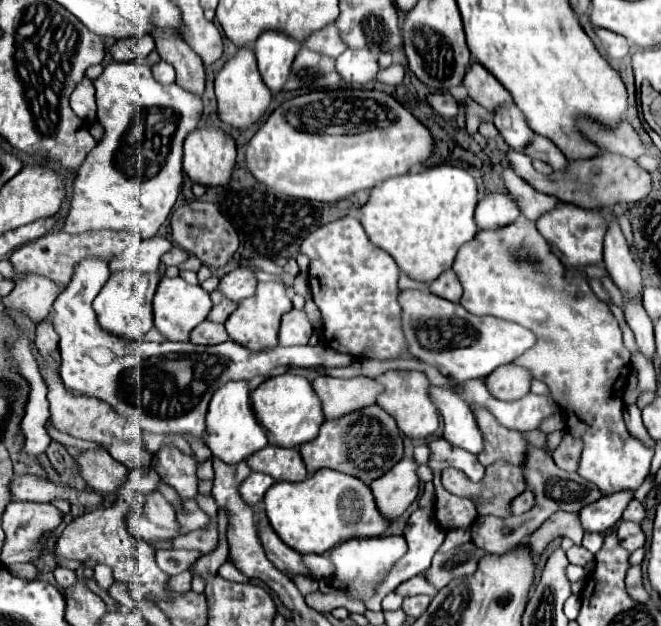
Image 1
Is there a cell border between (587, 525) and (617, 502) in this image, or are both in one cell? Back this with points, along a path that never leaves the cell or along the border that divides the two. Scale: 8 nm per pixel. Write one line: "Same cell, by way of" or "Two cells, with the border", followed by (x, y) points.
Same cell, by way of (608, 516)

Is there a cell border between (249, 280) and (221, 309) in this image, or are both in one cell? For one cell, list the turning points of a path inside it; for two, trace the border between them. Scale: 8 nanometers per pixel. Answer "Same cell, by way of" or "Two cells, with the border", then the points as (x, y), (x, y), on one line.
Two cells, with the border (217, 290), (223, 298), (229, 299), (231, 302), (237, 304)

